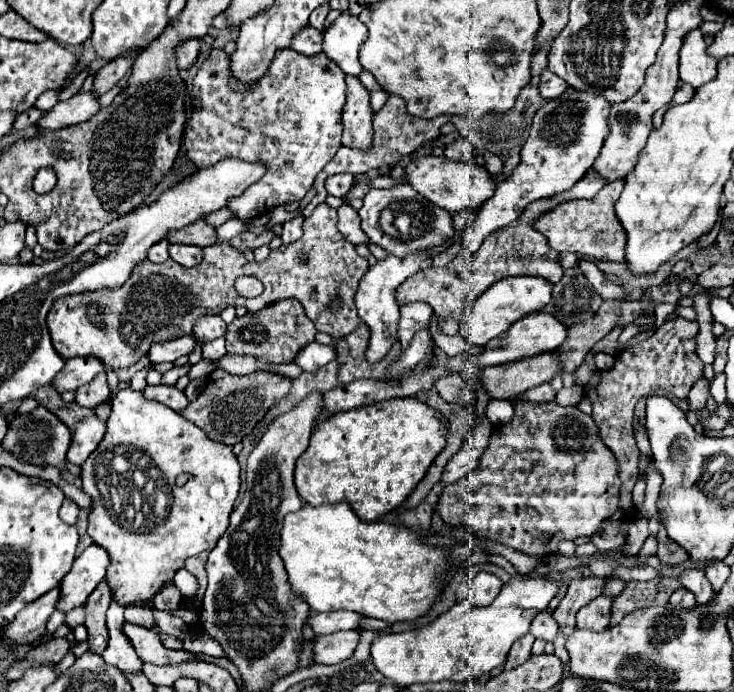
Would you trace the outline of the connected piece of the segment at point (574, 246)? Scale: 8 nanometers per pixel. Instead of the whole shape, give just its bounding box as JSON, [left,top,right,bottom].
[536,191,626,263]

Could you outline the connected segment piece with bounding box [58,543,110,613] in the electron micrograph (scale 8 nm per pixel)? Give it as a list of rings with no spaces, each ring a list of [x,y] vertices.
[[[100,545],[86,547],[72,563],[70,573],[62,579],[62,597],[58,609],[68,613],[70,609],[84,605],[88,595],[106,577],[106,567],[110,565],[110,555]]]

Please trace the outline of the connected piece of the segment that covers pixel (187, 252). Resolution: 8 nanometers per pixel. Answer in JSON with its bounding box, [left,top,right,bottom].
[170,245,202,267]

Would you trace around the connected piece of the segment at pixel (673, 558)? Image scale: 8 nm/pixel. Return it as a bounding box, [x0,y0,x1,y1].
[658,526,688,565]

